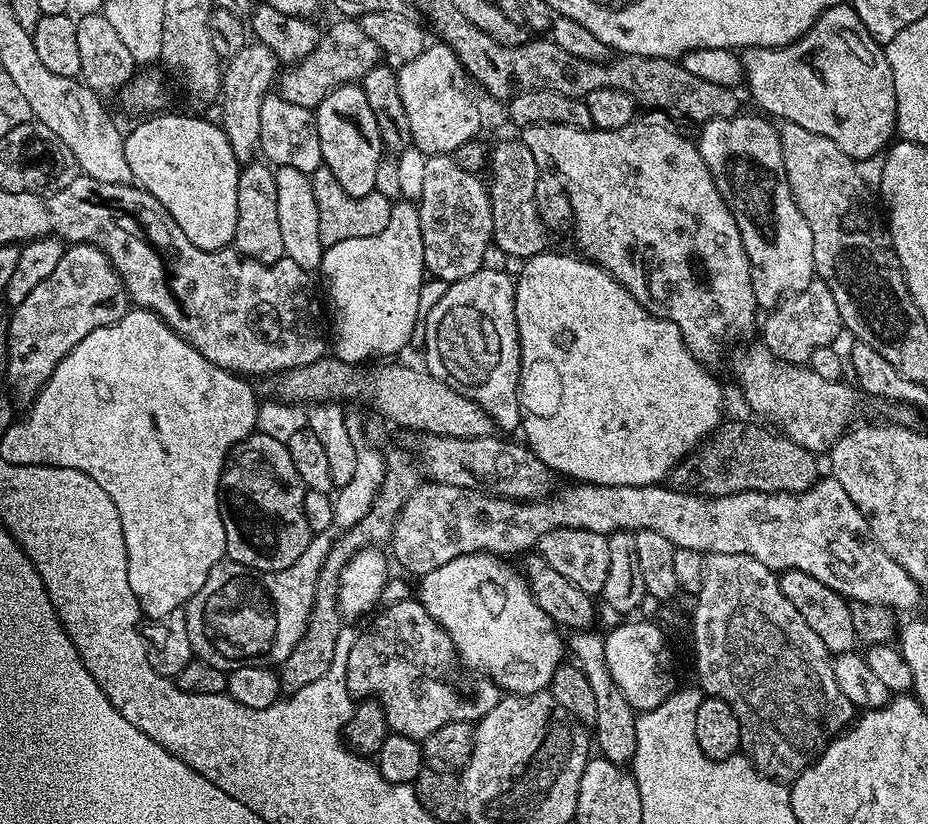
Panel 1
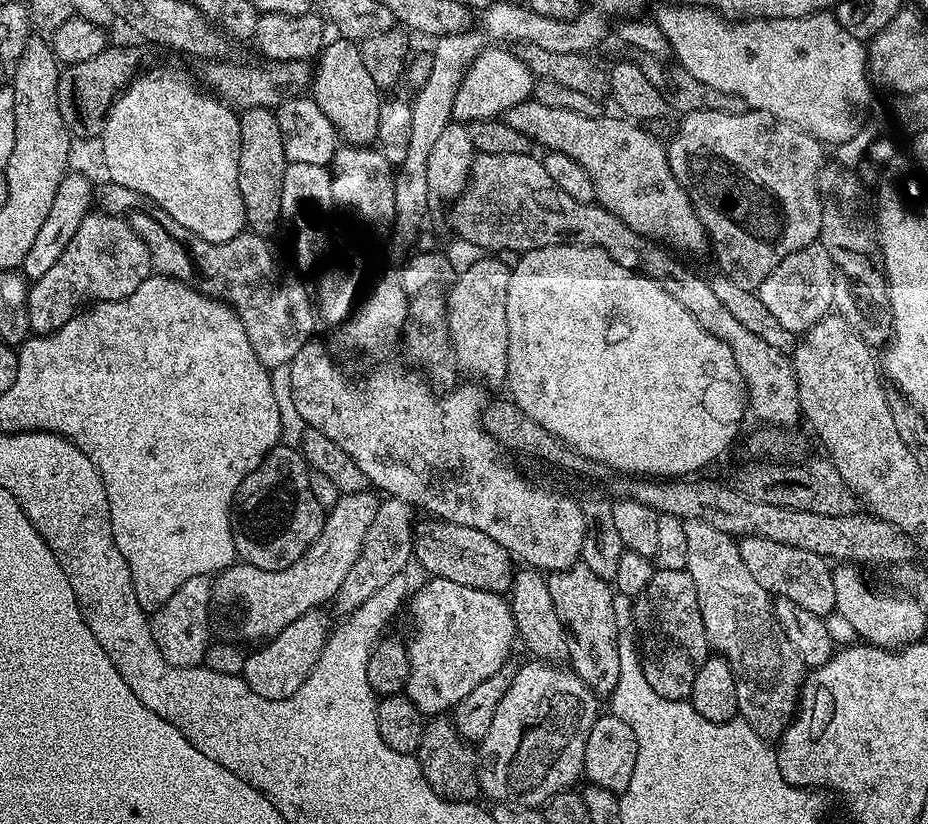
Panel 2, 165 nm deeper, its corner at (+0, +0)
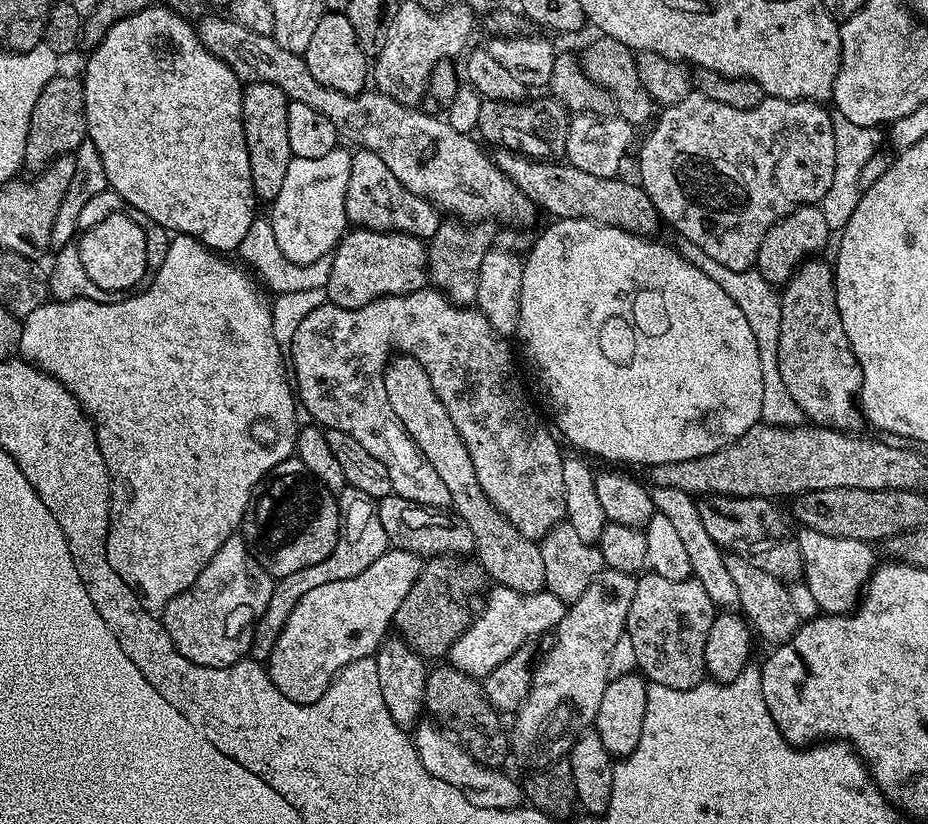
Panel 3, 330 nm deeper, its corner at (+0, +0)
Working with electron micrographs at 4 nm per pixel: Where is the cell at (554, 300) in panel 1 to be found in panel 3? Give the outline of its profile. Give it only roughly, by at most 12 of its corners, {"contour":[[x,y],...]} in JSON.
{"contour":[[553,219],[523,363],[651,466],[761,423],[758,342],[671,243]]}

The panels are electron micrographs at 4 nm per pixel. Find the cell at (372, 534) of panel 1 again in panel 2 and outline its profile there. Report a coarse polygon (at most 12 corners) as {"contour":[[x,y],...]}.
{"contour":[[381,503],[334,601],[358,610],[414,556],[414,508]]}

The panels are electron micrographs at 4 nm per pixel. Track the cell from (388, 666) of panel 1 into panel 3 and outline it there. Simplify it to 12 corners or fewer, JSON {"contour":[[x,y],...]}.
{"contour":[[499,586],[452,643],[452,667],[488,676],[551,633],[566,607]]}

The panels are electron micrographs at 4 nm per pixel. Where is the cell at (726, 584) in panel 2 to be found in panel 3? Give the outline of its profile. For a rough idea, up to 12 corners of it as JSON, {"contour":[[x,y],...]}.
{"contour":[[670,486],[651,489],[690,554],[713,604],[739,605],[725,553],[706,534],[698,503]]}

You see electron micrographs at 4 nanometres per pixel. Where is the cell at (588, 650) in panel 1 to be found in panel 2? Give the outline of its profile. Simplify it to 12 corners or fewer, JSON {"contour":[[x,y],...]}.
{"contour":[[577,562],[547,577],[571,671],[618,682],[614,588]]}

